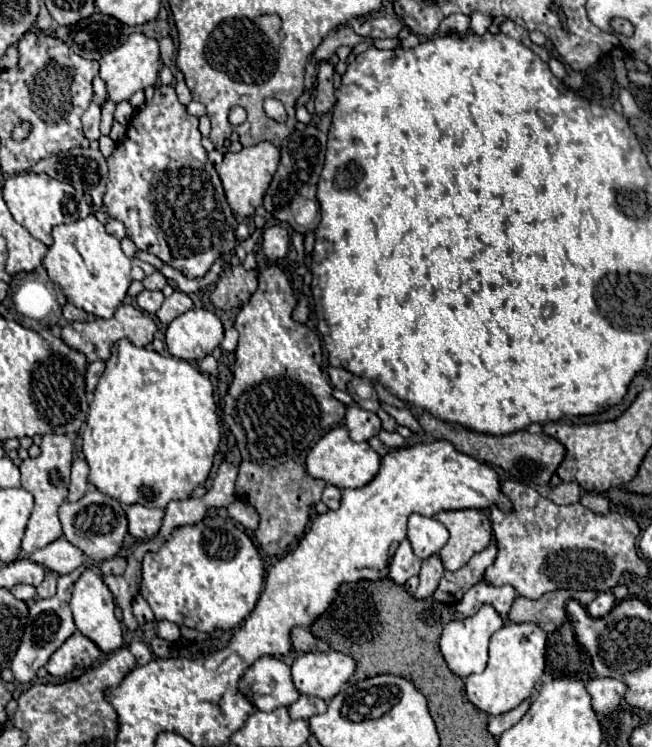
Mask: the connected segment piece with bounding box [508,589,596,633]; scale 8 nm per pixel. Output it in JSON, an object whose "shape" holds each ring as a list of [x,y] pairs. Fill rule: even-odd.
{"shape":[[[552,591],[542,595],[540,599],[532,601],[526,597],[516,597],[512,609],[510,609],[510,621],[522,623],[530,621],[542,627],[546,633],[554,633],[562,627],[566,621],[566,603],[570,599],[576,599],[582,607],[586,607],[592,599],[596,599],[594,591]]]}

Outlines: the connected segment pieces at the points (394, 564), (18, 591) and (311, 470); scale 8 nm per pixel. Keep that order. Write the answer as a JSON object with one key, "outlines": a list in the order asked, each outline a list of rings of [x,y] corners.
{"outlines":[[[[404,539],[390,561],[390,579],[398,585],[404,585],[412,575],[420,573],[420,565],[422,561],[414,555],[410,541]]],[[[16,585],[10,591],[12,595],[16,595],[16,599],[22,599],[22,601],[30,601],[36,595],[36,589],[32,585]]],[[[336,427],[328,431],[308,453],[306,459],[306,471],[314,479],[324,479],[338,489],[358,489],[368,485],[380,469],[380,455],[364,441],[356,443],[350,439],[346,427]]]]}

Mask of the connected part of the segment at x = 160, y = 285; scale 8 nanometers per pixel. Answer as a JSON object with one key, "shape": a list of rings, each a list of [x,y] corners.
{"shape":[[[154,271],[152,275],[148,275],[144,281],[142,281],[142,285],[146,287],[146,289],[164,289],[166,287],[166,277],[162,275],[162,273],[158,273],[158,271]]]}

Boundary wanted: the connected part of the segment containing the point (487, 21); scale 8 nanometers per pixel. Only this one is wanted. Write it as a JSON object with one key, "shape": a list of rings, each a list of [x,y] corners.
{"shape":[[[474,12],[470,16],[470,29],[476,35],[484,35],[488,31],[488,27],[492,25],[492,19],[488,15],[482,15],[480,12]]]}

